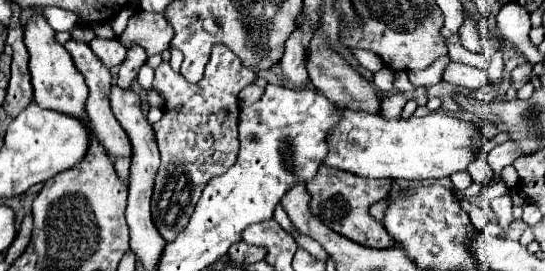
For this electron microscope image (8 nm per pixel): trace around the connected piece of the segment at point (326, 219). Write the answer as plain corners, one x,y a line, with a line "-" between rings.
321,165
317,175
311,181
307,181
307,191
311,195
311,201
309,201
311,213
323,219
323,223
331,227
335,233
341,233
355,243
377,247
377,249
391,247
395,243
391,235
387,235
383,223
375,221
369,215
369,207
381,201
391,191
391,179
355,177
353,173
343,173
341,169
331,169
329,165

